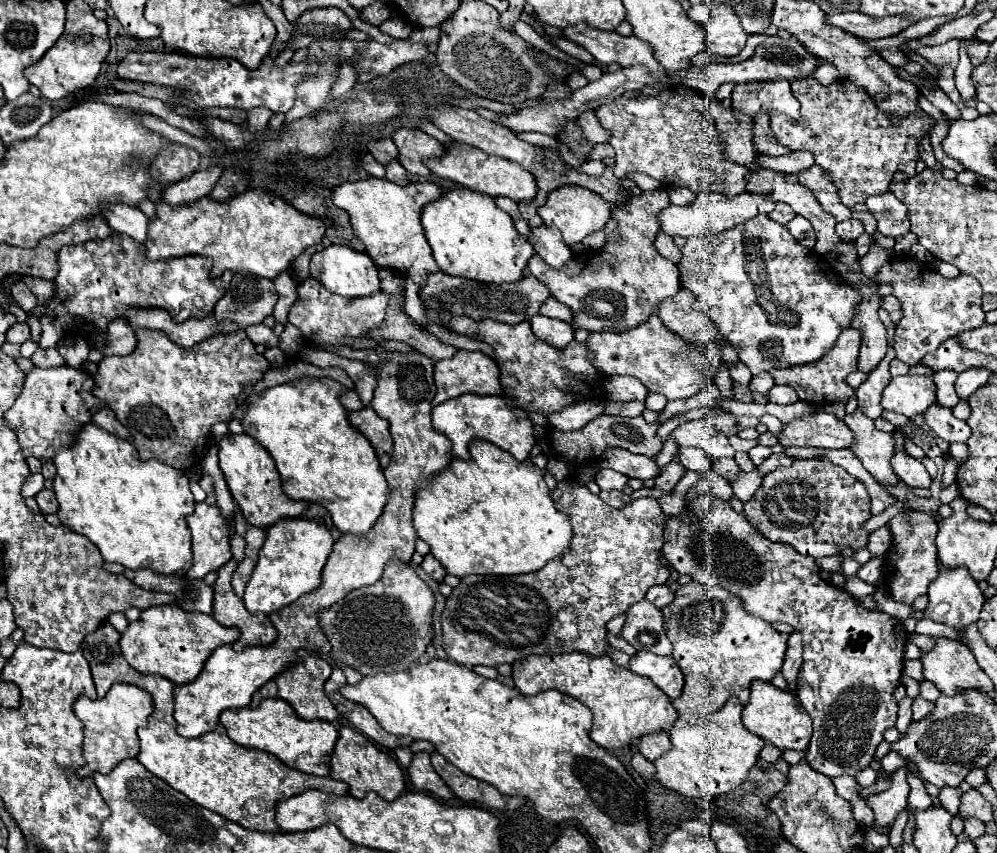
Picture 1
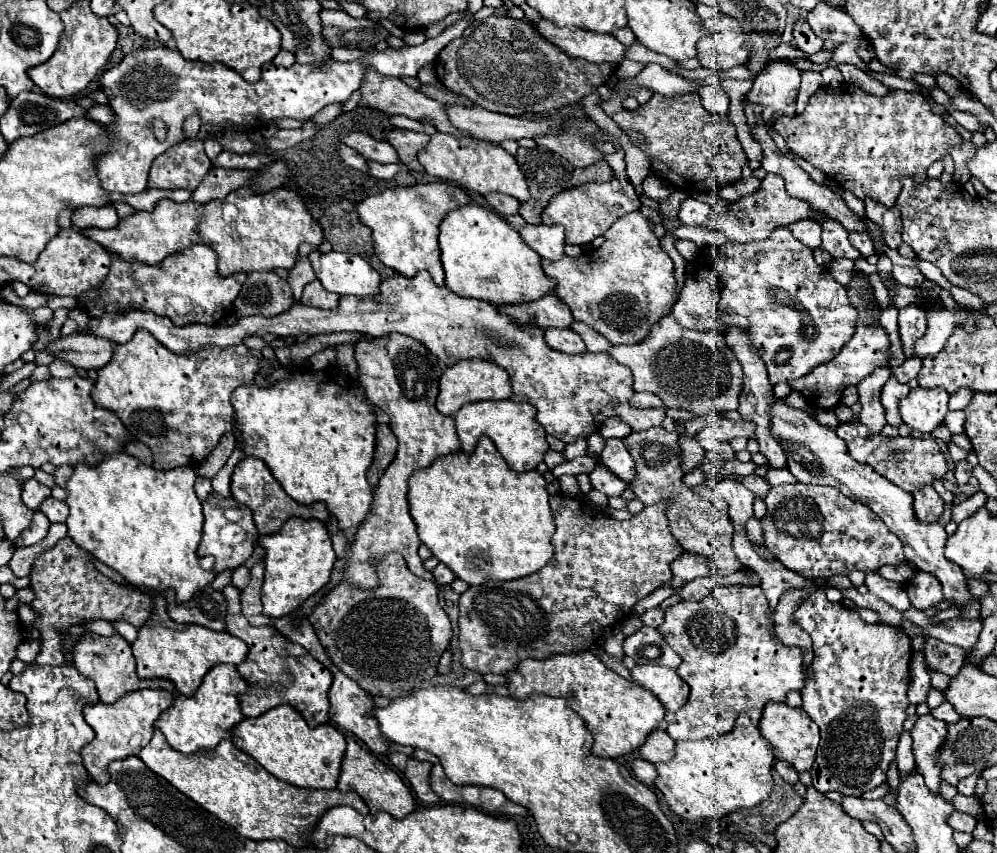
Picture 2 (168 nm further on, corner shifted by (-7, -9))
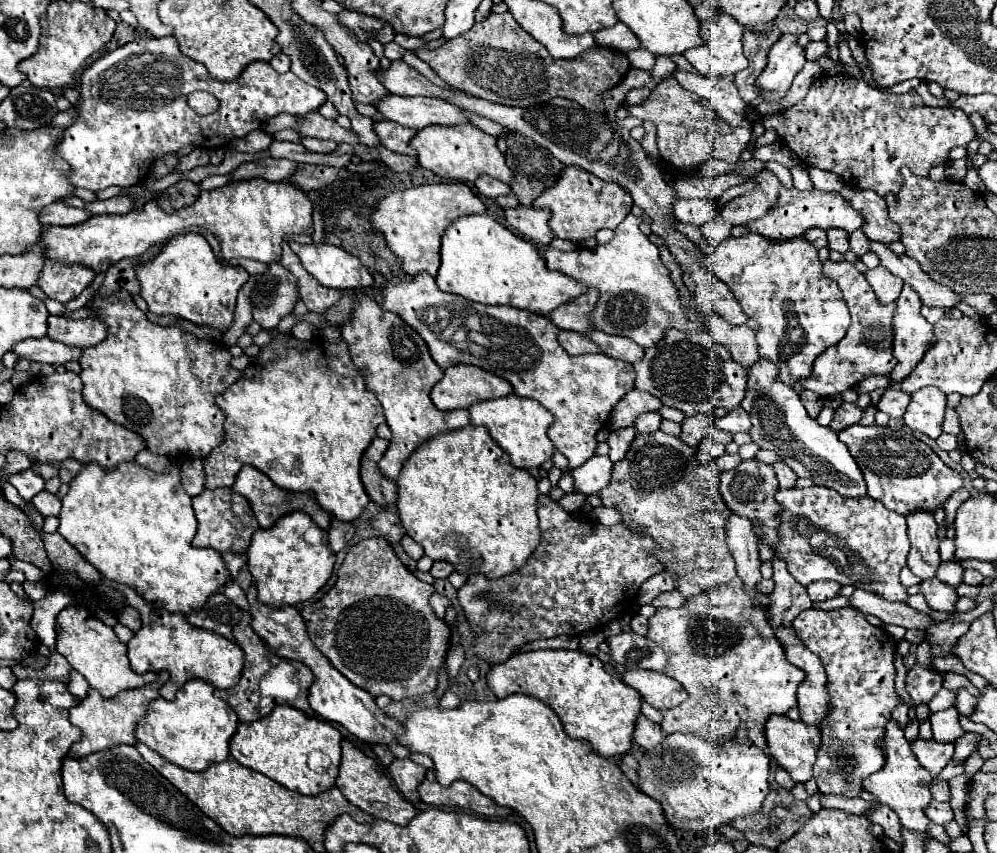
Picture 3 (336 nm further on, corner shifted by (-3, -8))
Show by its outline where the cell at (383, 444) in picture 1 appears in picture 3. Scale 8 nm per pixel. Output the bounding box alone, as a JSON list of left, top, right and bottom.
[362,437,396,507]

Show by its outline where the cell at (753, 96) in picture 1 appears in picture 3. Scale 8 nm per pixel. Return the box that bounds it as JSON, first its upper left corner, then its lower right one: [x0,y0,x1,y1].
[758,33,804,101]

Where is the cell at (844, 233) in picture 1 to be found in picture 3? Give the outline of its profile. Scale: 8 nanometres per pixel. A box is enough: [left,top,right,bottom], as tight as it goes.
[850,229,870,257]

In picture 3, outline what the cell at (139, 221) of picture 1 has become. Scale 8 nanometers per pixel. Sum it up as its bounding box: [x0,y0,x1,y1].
[40,201,90,225]

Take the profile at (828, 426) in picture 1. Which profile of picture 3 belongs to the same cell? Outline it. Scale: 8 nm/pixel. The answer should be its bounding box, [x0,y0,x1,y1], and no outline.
[838,425,964,517]

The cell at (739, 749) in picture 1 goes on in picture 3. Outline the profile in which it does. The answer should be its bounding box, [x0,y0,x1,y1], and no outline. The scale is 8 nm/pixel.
[636,725,770,833]

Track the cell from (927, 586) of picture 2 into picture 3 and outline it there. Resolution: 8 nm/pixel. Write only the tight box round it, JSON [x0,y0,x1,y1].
[920,579,958,611]

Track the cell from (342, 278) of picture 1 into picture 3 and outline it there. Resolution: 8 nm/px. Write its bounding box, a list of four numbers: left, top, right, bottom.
[290,241,372,291]

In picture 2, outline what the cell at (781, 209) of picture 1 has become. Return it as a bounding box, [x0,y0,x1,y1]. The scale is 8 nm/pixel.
[788,220,822,250]

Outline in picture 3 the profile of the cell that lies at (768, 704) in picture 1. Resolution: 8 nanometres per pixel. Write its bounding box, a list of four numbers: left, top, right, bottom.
[766,715,820,783]

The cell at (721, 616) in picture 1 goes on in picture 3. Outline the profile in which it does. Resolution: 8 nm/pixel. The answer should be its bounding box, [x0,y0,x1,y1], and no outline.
[648,577,804,749]

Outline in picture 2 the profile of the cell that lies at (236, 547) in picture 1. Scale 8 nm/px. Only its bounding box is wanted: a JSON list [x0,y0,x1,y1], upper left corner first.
[232,566,250,590]

